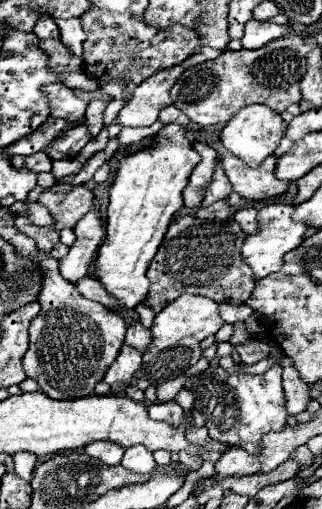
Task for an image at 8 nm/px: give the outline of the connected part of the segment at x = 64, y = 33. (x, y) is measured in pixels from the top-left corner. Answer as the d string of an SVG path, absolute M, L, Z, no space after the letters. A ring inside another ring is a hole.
M56 18L56 26L60 28L60 40L62 44L76 56L82 54L82 42L86 40L86 34L80 26L80 18Z

